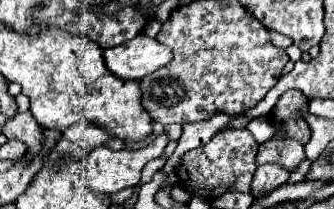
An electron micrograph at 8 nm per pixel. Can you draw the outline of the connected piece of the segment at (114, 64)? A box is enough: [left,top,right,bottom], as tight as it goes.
[104,37,172,79]

